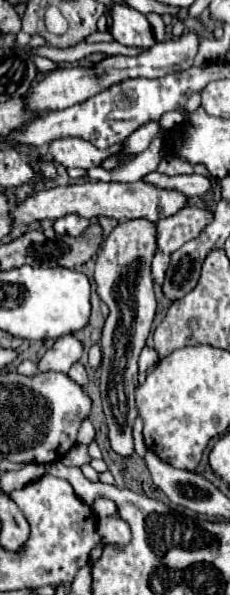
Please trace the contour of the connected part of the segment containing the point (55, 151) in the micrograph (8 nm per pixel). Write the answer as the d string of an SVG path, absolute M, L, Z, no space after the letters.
M57 139L49 145L49 155L61 163L63 167L77 167L77 169L91 169L103 163L111 153L121 151L121 145L113 145L107 149L97 149L93 143L85 139Z

